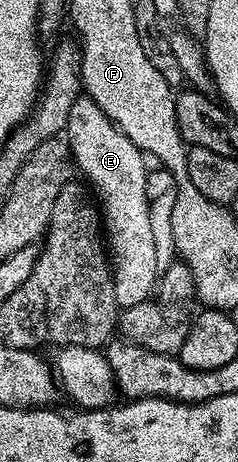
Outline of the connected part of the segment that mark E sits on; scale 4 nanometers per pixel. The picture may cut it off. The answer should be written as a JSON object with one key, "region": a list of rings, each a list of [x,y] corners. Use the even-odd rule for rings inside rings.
{"region":[[[82,96],[71,108],[67,141],[73,152],[76,169],[86,174],[84,177],[88,185],[95,191],[103,207],[118,307],[150,301],[152,294],[149,293],[152,290],[154,293],[159,275],[156,272],[155,241],[151,234],[150,201],[145,195],[146,159],[137,146],[127,140],[125,133],[106,116],[100,104],[91,101],[88,96]]]}

